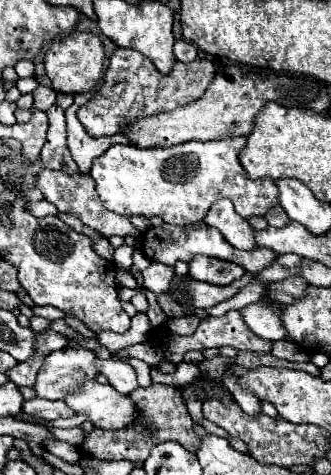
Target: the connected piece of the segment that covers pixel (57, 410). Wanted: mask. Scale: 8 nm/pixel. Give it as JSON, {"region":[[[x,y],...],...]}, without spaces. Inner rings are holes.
{"region":[[[33,398],[31,402],[25,402],[23,412],[31,414],[35,418],[43,418],[43,420],[73,416],[73,410],[67,408],[67,404],[63,400],[43,400],[43,398]]]}

